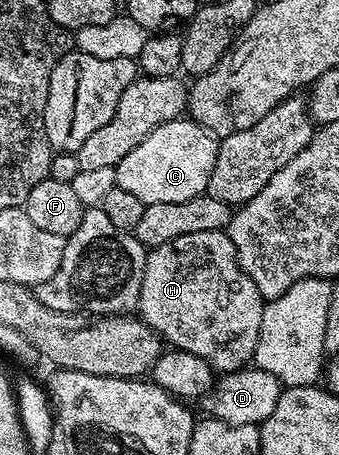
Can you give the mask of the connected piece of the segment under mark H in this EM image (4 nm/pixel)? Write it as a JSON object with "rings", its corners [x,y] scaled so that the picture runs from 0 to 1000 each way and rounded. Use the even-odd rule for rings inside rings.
{"rings":[[[646,503],[584,508],[572,516],[525,516],[525,525],[501,525],[501,534],[437,547],[434,558],[407,673],[413,703],[428,705],[472,738],[475,752],[504,765],[584,780],[584,789],[608,789],[614,804],[640,822],[687,820],[693,811],[723,809],[755,782],[785,657],[761,631],[749,631],[749,613],[714,596],[690,534],[670,510]]]}

